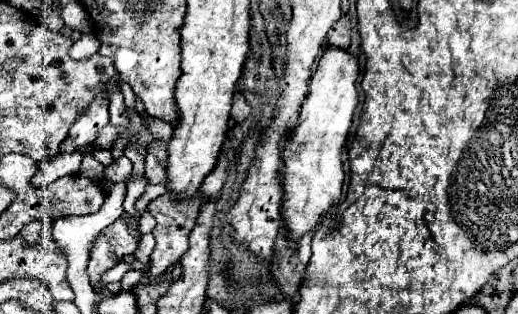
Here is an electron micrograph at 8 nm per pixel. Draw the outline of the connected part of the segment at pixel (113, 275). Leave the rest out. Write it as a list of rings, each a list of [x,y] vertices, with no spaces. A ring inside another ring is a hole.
[[[121,261],[117,267],[113,267],[113,271],[109,269],[103,277],[105,277],[105,281],[107,281],[107,283],[111,283],[111,281],[121,281],[121,279],[123,279],[123,275],[125,275],[127,271],[131,271],[131,269],[145,271],[145,267],[147,267],[147,265],[143,265],[143,263],[139,263],[139,261],[133,261],[133,263],[125,263],[125,261]]]

